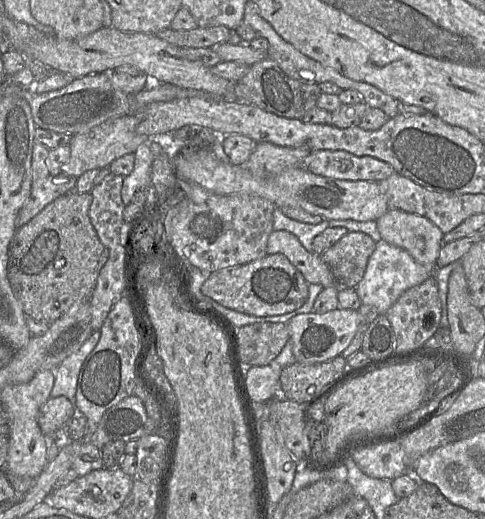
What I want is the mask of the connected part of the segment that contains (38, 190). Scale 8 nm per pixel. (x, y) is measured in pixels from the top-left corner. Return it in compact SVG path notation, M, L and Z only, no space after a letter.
M34 141L31 159L31 191L16 219L16 229L29 222L58 197L75 191L77 178L65 173L52 176L47 167L49 149Z

